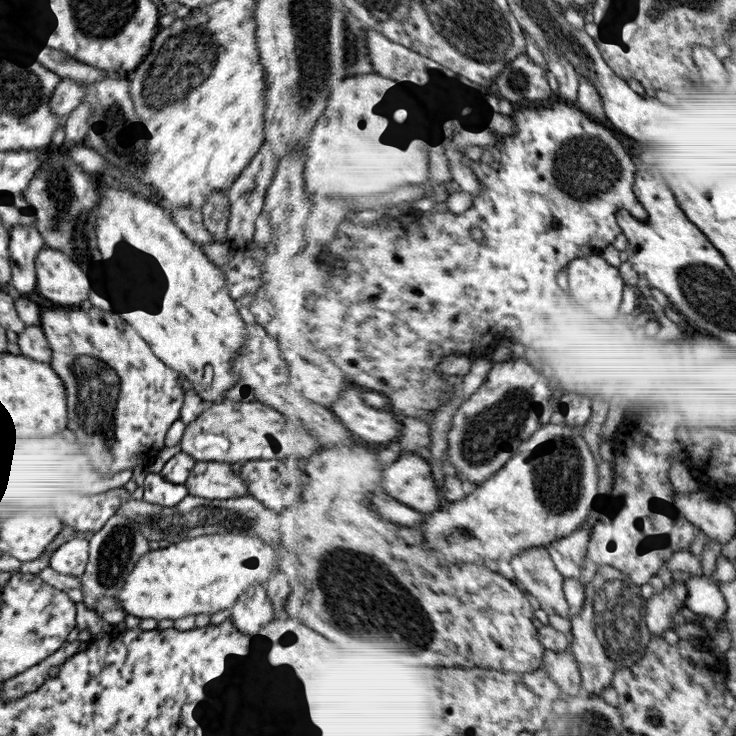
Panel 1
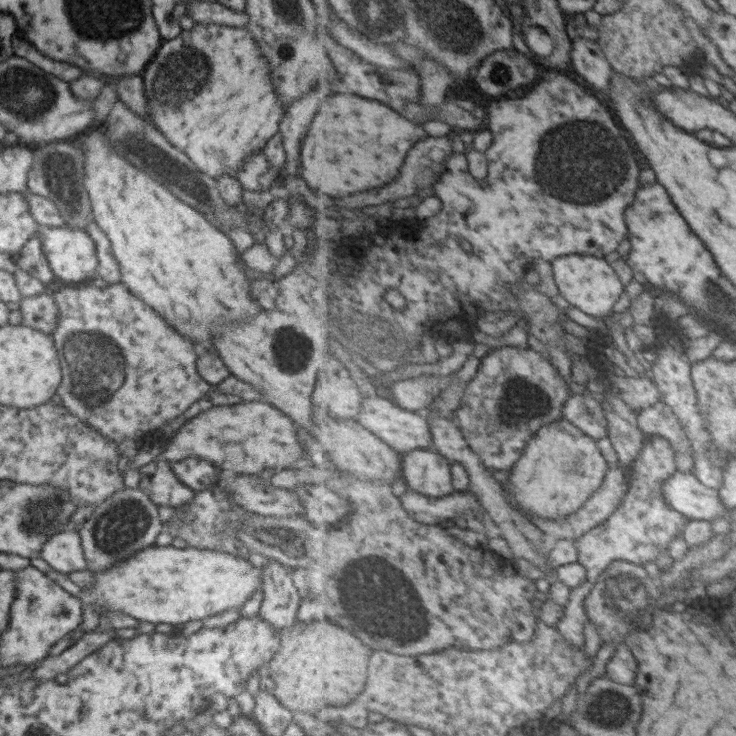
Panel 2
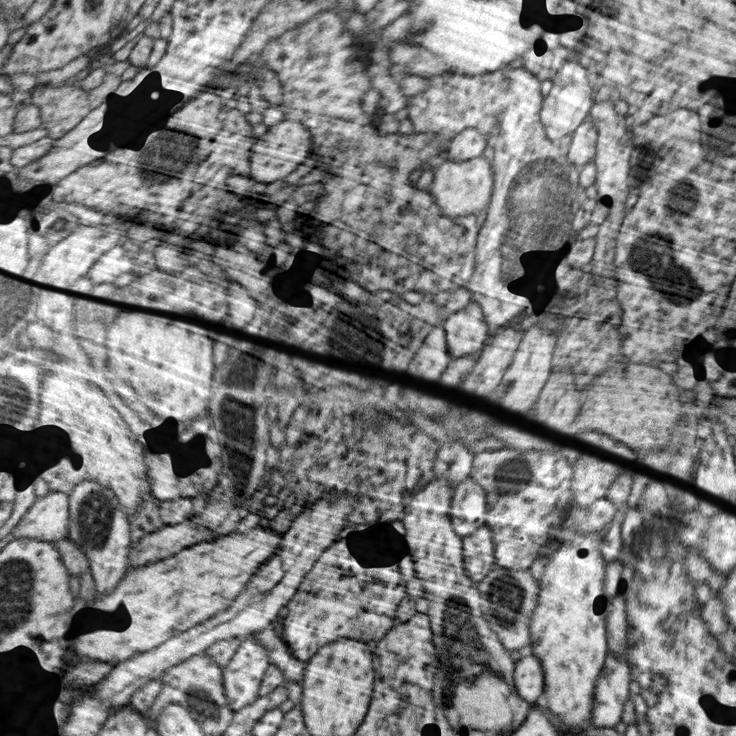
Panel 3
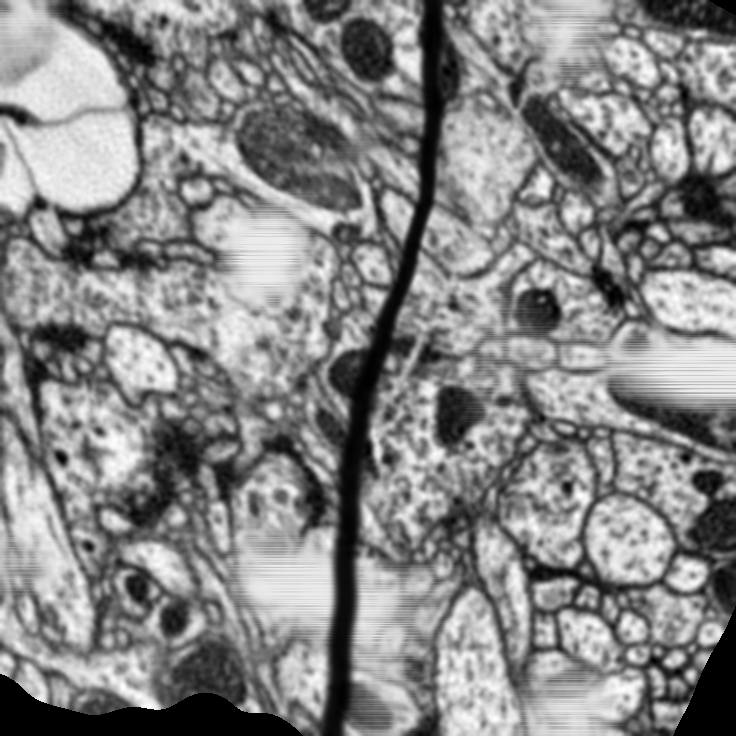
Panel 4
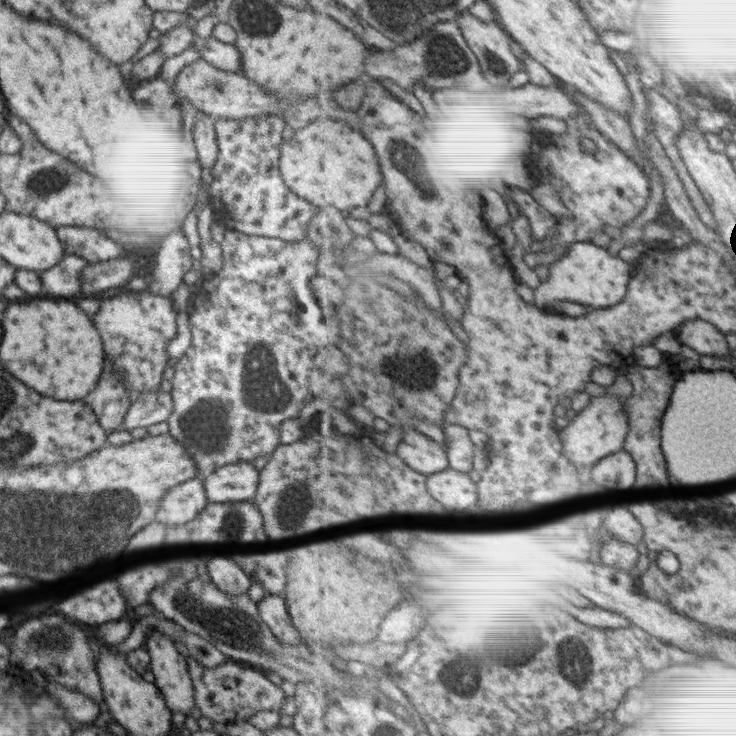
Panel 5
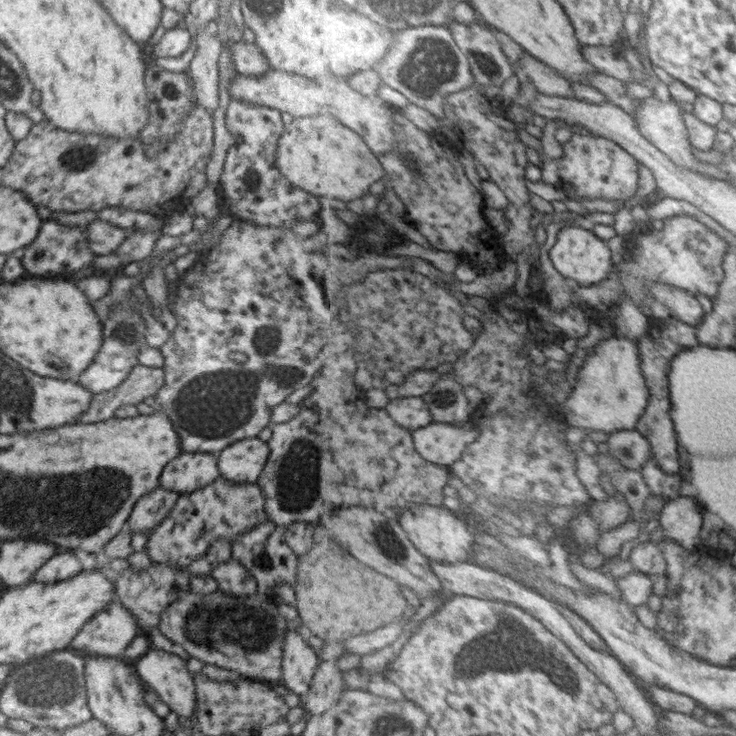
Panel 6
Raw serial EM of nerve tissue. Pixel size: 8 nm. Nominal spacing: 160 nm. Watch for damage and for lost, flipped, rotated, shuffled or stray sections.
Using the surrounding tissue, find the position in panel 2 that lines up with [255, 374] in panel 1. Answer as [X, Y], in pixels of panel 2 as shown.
[282, 373]

